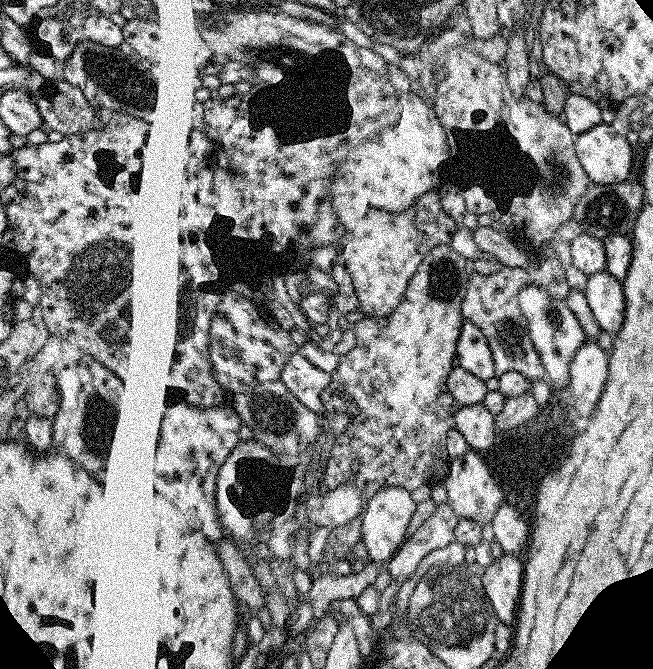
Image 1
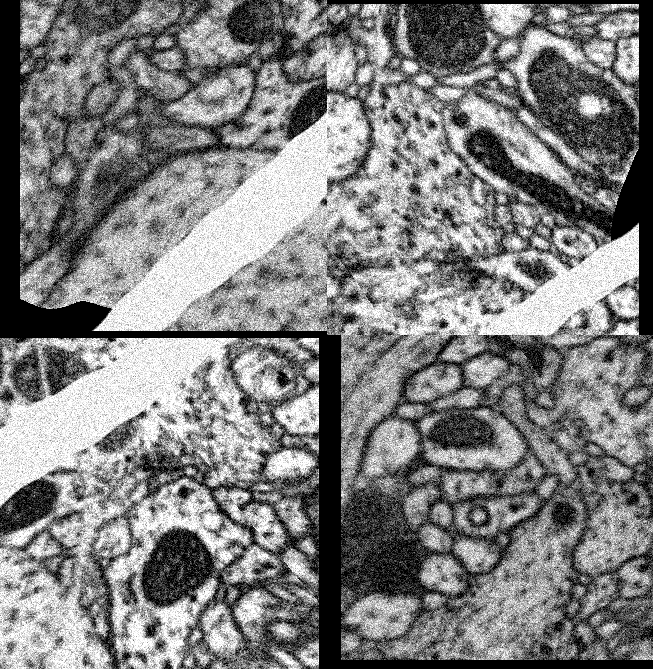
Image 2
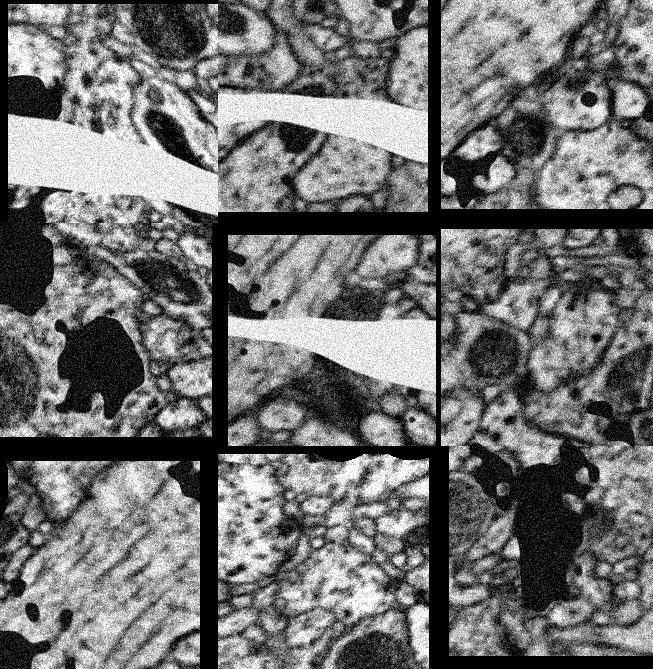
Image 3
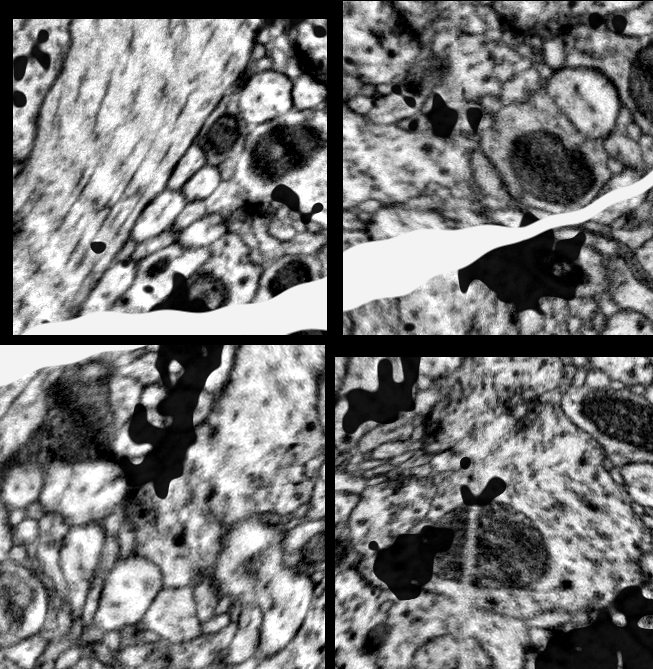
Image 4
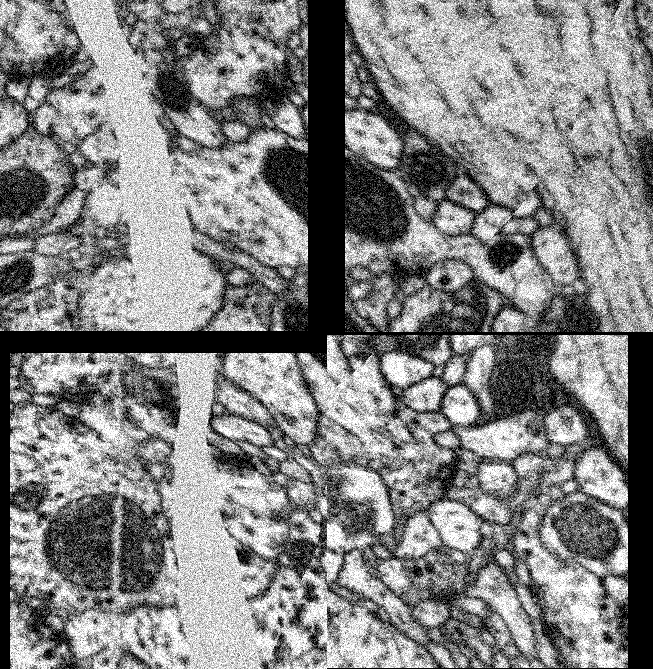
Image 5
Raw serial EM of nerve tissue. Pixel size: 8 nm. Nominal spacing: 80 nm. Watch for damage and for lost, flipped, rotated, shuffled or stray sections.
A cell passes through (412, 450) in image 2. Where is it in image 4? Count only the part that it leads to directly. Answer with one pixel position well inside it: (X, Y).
(112, 284)

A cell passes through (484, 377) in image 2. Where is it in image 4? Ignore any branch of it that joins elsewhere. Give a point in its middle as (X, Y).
(199, 185)

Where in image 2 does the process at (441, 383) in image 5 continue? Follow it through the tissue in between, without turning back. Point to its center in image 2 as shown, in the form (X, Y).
(473, 555)

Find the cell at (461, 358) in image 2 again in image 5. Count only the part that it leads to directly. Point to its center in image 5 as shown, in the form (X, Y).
(465, 190)

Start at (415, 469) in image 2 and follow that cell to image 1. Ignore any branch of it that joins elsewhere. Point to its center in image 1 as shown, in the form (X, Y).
(491, 305)

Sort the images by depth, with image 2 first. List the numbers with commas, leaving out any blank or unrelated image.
2, 3, 1, 4, 5

